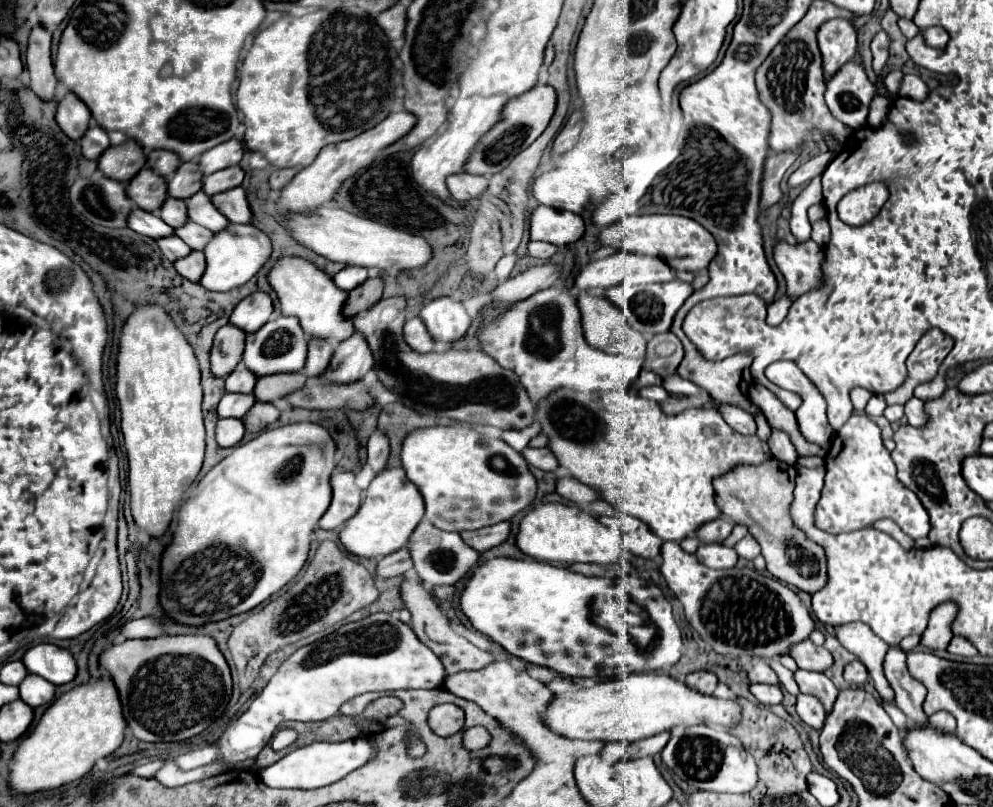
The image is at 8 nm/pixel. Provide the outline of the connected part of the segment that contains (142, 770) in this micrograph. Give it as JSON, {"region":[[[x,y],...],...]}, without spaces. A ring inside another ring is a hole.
{"region":[[[152,760],[152,762],[144,764],[144,766],[134,768],[132,774],[138,774],[138,776],[144,776],[144,778],[150,778],[150,776],[154,776],[162,766],[164,766],[164,760]]]}

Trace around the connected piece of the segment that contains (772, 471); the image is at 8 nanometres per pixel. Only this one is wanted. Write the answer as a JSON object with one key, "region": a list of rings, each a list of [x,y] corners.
{"region":[[[766,460],[758,466],[738,466],[726,476],[714,480],[716,504],[722,514],[730,516],[736,524],[746,524],[750,534],[762,546],[766,568],[778,580],[788,582],[808,594],[818,592],[828,584],[828,566],[822,546],[812,544],[798,528],[792,526],[788,506],[792,502],[796,472],[780,460]]]}

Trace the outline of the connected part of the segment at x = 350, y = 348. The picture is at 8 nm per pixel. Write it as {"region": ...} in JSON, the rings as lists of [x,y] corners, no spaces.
{"region":[[[354,332],[348,340],[336,346],[334,358],[326,374],[322,376],[324,382],[354,382],[364,378],[364,374],[374,366],[372,350],[366,342],[362,332]]]}

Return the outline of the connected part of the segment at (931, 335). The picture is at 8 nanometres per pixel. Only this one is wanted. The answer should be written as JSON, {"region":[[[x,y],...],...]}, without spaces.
{"region":[[[928,330],[918,340],[916,348],[912,350],[912,354],[906,360],[908,378],[904,380],[904,384],[900,384],[890,394],[884,394],[886,402],[906,402],[908,398],[912,398],[912,392],[918,384],[928,382],[936,376],[938,366],[948,356],[952,346],[954,346],[954,340],[948,334],[944,334],[940,330]]]}

